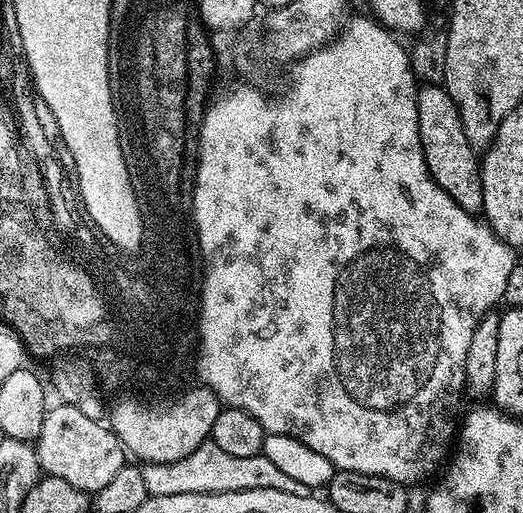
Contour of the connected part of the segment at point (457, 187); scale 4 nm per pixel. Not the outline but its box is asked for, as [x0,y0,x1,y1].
[417,84,483,214]

